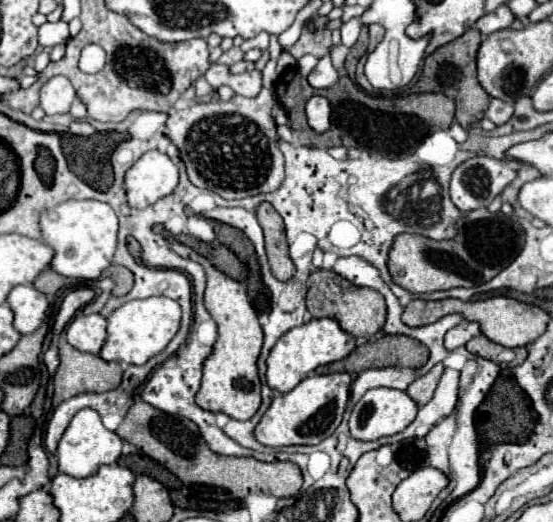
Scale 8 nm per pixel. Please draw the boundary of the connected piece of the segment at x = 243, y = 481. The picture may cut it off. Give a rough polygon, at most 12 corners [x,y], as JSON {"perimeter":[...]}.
{"perimeter":[[140,395],[118,435],[184,485],[290,497],[300,467],[214,453]]}

